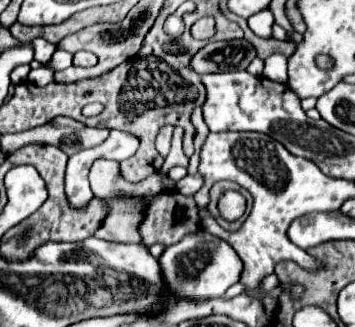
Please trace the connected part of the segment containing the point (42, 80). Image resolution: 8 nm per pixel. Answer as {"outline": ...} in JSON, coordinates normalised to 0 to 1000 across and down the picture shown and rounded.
{"outline":[[[113,205],[107,211],[90,211],[76,245],[104,263],[124,266],[149,251],[149,217],[127,205]]]}

